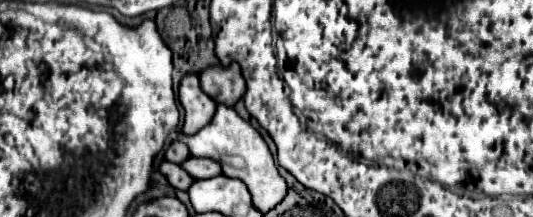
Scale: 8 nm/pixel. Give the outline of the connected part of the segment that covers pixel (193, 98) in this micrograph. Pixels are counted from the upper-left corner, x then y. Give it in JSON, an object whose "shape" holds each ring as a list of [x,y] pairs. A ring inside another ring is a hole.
{"shape":[[[190,73],[182,79],[178,99],[186,111],[184,127],[182,127],[184,135],[194,135],[202,127],[206,127],[206,123],[212,121],[212,117],[216,113],[216,101],[206,97],[206,93],[202,93],[200,81],[196,75]]]}

